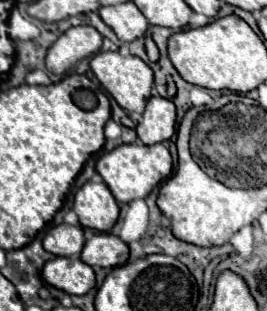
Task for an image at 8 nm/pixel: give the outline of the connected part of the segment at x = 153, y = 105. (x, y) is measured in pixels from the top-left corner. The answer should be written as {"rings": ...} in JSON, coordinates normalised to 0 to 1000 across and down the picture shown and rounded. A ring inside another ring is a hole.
{"rings":[[[562,312],[532,389],[509,408],[517,441],[547,466],[629,453],[659,421],[659,344],[637,318]]]}

